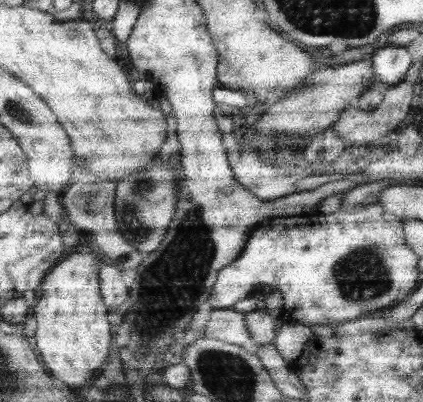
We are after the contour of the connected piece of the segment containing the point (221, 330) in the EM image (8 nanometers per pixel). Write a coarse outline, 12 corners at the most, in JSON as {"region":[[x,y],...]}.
{"region":[[233,309],[215,311],[205,323],[205,337],[247,349],[257,343],[247,315]]}

